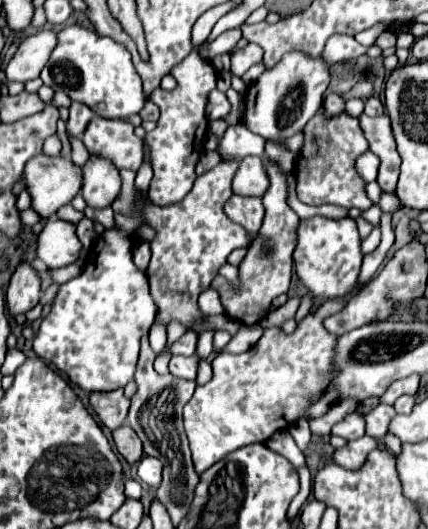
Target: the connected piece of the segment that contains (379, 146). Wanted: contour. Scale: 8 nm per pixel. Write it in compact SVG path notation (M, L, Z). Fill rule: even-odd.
M363 113L359 117L359 125L369 143L369 151L375 153L381 161L379 175L377 175L379 187L383 191L395 191L401 159L399 159L399 153L397 153L397 147L393 141L389 117L385 113L379 117L369 117Z

